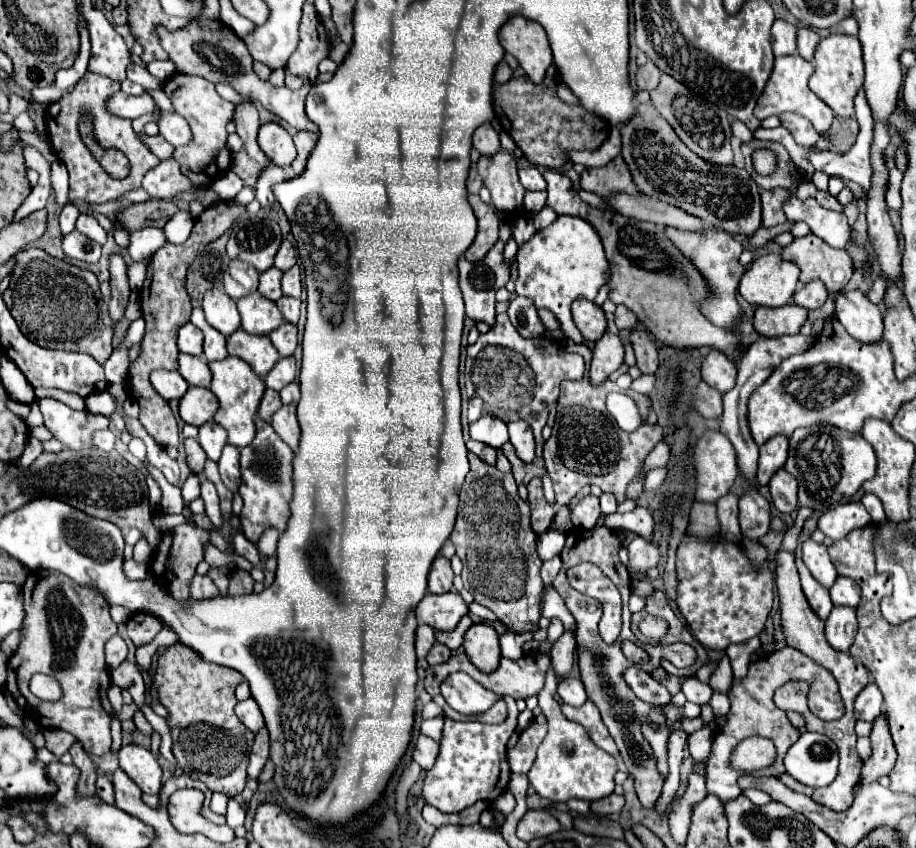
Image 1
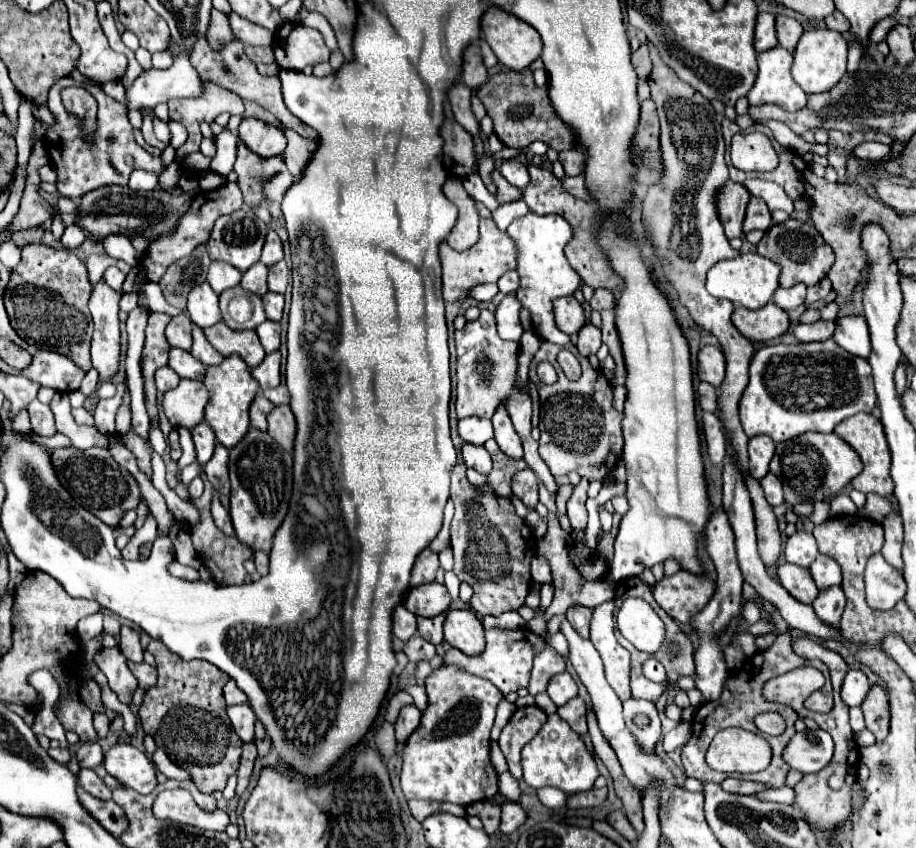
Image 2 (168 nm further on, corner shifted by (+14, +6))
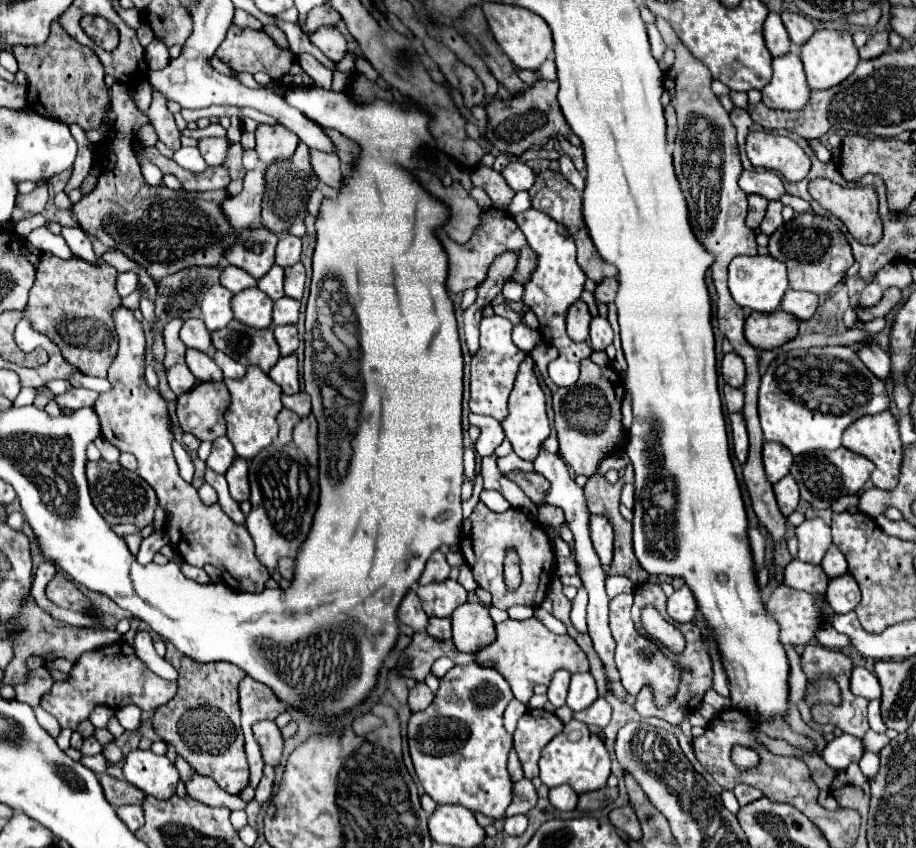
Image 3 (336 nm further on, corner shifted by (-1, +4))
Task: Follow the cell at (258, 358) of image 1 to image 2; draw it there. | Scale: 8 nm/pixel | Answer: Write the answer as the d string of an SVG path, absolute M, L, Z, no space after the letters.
M221 321L213 327L207 327L205 335L207 335L209 343L223 357L227 357L231 353L237 353L251 369L257 367L261 363L261 359L265 357L265 351L261 347L255 331L233 331Z

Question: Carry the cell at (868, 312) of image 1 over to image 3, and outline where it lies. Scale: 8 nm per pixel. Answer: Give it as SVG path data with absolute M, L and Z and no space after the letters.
M868 345L864 349L858 351L862 363L878 377L878 379L888 379L890 375L890 357L886 355L886 351L878 349L876 345Z

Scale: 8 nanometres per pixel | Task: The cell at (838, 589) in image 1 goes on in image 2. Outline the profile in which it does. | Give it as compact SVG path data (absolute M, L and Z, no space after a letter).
M819 555L813 565L809 567L817 589L829 589L842 582L842 572L838 563L834 559L827 559L827 555Z

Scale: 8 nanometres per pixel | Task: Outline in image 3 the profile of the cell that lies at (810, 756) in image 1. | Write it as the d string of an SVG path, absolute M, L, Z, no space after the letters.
M840 735L834 741L830 741L822 753L822 759L832 767L832 769L846 769L850 763L860 761L864 755L866 747L864 741L852 735Z

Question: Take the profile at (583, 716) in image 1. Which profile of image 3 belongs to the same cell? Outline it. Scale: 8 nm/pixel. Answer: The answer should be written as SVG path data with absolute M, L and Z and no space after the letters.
M598 697L588 709L574 713L574 719L586 723L588 727L600 727L600 729L610 723L610 717L612 717L612 707L602 697Z

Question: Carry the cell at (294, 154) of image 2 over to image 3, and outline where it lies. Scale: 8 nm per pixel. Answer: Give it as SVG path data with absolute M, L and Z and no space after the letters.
M312 151L312 167L314 167L314 173L320 177L322 183L326 183L334 189L342 187L344 171L342 171L342 163L340 163L338 155Z

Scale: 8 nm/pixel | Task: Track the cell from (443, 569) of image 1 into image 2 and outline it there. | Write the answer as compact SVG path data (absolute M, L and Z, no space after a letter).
M423 549L415 561L415 567L411 571L411 587L435 581L435 573L439 569L439 559L437 553L431 549Z

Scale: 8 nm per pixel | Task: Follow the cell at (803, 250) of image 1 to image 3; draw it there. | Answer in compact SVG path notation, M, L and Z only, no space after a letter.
M812 211L794 215L788 223L780 225L770 235L768 251L774 259L786 263L792 289L810 291L816 295L828 293L838 281L842 281L848 267L854 263L854 257L844 233L828 217L820 217Z

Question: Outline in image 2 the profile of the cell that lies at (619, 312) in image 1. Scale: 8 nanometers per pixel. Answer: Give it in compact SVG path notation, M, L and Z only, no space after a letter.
M597 289L593 299L591 299L591 307L595 311L603 311L603 309L615 309L615 295L607 289Z

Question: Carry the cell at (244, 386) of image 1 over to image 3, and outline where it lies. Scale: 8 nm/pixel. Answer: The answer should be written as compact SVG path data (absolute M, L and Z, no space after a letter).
M248 367L244 381L226 381L226 385L232 395L232 403L224 415L226 425L228 425L228 439L232 441L236 455L250 461L264 447L268 447L274 441L274 437L278 435L276 415L282 409L282 401L280 401L282 389L264 371L260 371L256 367Z

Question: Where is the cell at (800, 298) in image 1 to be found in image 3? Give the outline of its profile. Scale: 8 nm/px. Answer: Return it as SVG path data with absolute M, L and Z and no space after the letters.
M786 291L786 295L782 297L782 305L780 305L786 313L792 313L794 317L798 317L800 321L806 321L814 315L816 307L818 307L818 295L812 295L808 291Z

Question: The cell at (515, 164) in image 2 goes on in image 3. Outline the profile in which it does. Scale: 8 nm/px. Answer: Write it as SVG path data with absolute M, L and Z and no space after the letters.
M510 161L502 169L502 177L514 191L528 191L532 187L532 181L534 181L532 169L520 161Z

